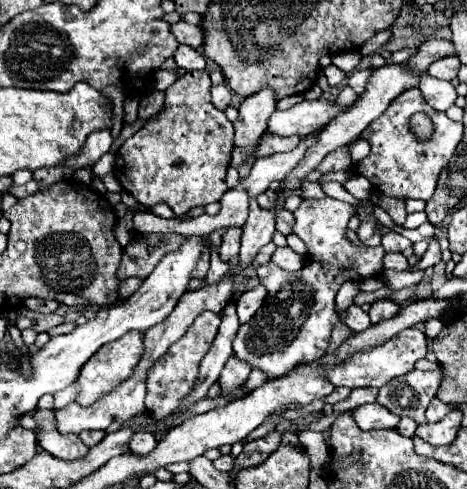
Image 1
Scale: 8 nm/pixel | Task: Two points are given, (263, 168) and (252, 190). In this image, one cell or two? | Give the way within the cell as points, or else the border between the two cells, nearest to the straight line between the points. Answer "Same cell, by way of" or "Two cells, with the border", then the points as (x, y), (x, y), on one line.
Same cell, by way of (257, 185)

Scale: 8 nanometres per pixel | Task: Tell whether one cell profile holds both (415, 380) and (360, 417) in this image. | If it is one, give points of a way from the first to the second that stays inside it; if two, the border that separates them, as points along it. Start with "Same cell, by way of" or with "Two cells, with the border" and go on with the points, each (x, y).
Two cells, with the border (376, 401), (379, 404), (381, 404), (381, 406), (387, 408), (388, 411), (391, 411), (393, 412), (393, 414), (399, 415), (400, 417)

